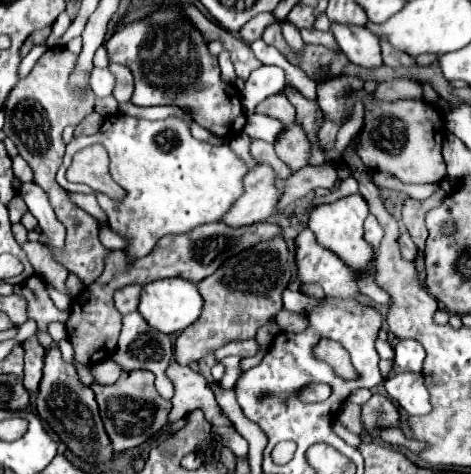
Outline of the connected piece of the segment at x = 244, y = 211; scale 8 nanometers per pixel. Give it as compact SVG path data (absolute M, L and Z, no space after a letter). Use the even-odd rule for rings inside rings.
M260 163L244 177L244 193L220 221L232 229L266 221L276 211L280 193L274 171L266 163Z

